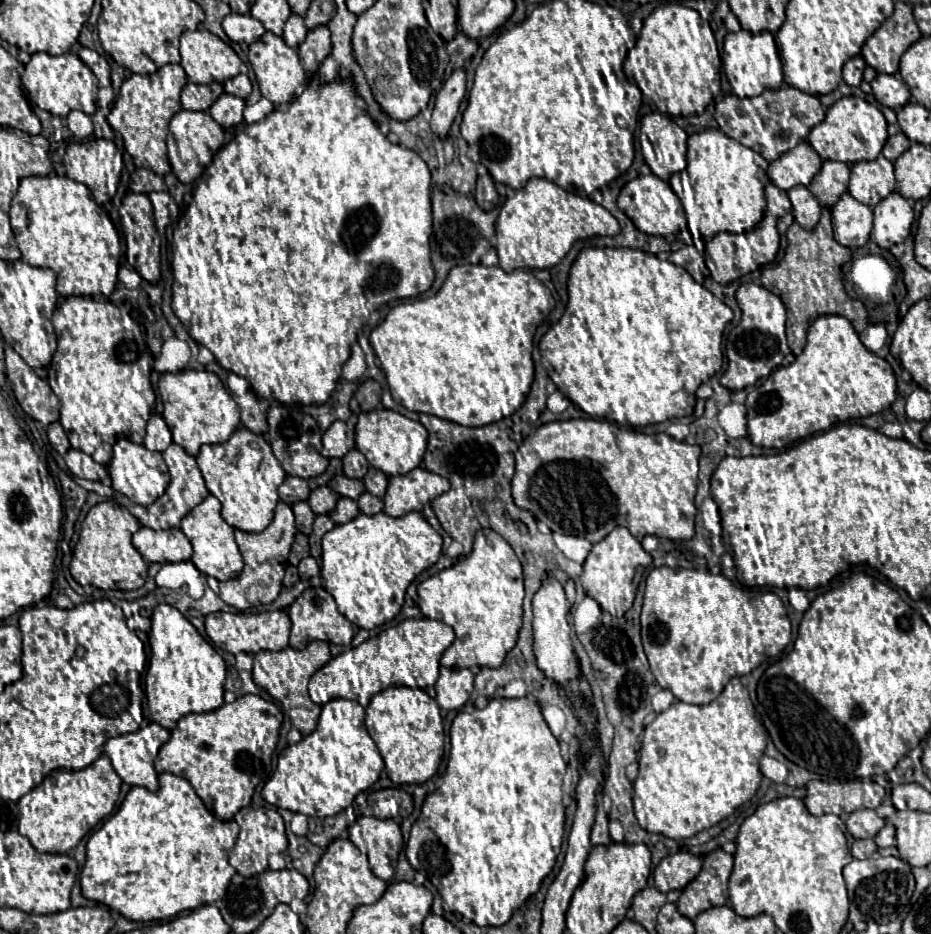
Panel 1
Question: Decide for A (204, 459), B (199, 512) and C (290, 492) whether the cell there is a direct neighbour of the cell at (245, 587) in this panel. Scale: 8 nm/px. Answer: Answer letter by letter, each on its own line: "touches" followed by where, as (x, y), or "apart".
A: touches (265, 528)
B: touches (242, 560)
C: touches (285, 503)

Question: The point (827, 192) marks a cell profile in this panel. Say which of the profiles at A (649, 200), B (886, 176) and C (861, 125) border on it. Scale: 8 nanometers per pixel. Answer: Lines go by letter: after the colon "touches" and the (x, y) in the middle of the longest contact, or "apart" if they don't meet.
A: apart
B: touches (849, 178)
C: touches (838, 161)

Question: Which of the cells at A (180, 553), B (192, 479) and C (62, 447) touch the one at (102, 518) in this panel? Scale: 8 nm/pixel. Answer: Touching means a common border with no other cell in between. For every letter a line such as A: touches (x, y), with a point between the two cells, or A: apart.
A: touches (137, 549)
B: touches (136, 518)
C: apart

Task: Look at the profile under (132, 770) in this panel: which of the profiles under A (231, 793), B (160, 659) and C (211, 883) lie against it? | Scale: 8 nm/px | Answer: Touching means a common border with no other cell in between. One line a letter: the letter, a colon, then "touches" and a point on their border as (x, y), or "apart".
A: touches (157, 754)
B: touches (159, 724)
C: touches (147, 788)

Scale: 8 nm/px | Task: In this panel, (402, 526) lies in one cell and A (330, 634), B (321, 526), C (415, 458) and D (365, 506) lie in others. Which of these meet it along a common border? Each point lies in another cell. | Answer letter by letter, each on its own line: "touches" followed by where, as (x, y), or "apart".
A: touches (337, 607)
B: touches (321, 540)
C: apart
D: touches (371, 515)

